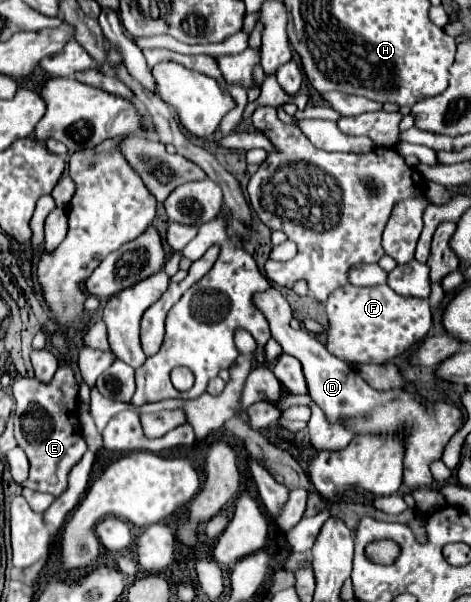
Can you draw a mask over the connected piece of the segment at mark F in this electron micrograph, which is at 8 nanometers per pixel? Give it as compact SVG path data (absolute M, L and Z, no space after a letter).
M343 285L335 289L327 303L327 341L325 347L343 361L383 365L421 341L431 329L431 307L427 299L411 299L397 295L389 285L355 287Z

